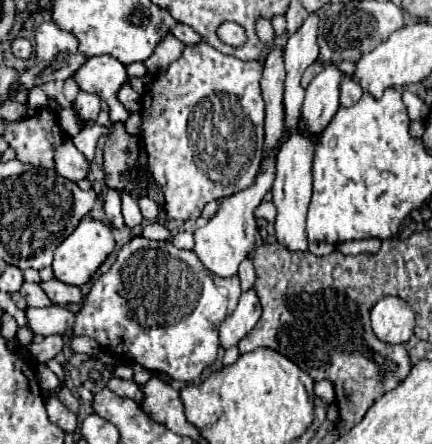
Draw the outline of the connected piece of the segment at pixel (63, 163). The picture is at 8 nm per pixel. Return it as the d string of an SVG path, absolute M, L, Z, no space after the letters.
M66 140L56 150L56 172L64 178L72 178L72 182L80 182L90 172L90 162L86 156L72 144L72 140Z

